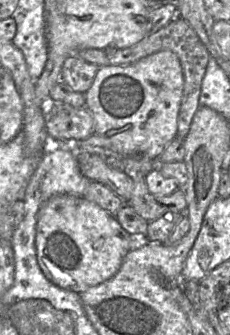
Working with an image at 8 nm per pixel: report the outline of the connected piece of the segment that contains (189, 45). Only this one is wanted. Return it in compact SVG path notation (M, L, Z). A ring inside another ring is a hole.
M176 16L167 25L153 33L149 33L138 43L123 49L108 47L104 49L104 52L110 65L128 65L162 50L170 50L175 53L183 71L184 84L178 114L177 136L185 138L189 132L193 116L200 107L201 83L210 59L206 46L201 42L190 24L180 16Z

